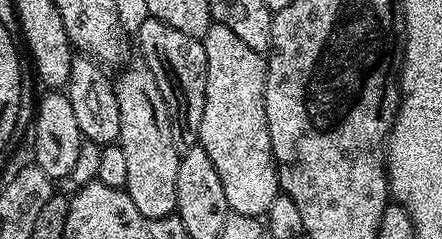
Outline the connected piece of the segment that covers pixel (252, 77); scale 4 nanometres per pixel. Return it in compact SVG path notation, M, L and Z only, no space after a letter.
M213 23L203 42L206 50L206 110L202 110L199 147L210 154L210 162L214 162L218 178L222 178L229 209L238 214L263 217L270 210L270 202L281 195L276 159L270 146L270 130L266 126L264 91L268 66L265 57L246 46L246 42L242 42L234 30L226 30L226 26L218 23Z

